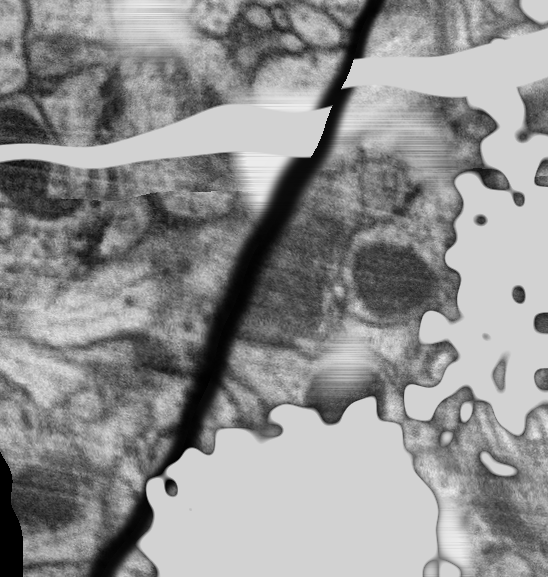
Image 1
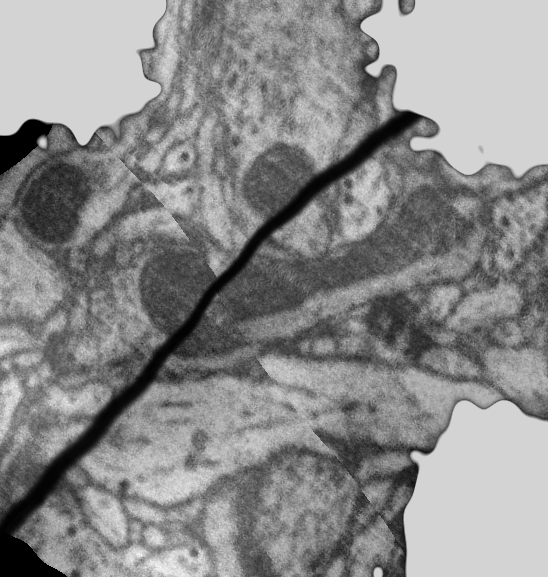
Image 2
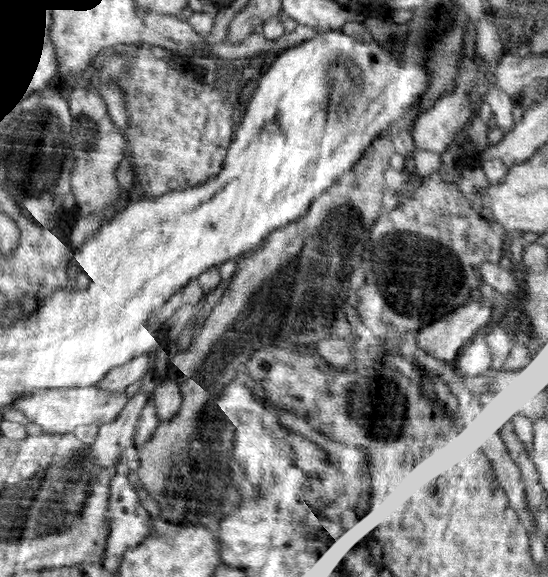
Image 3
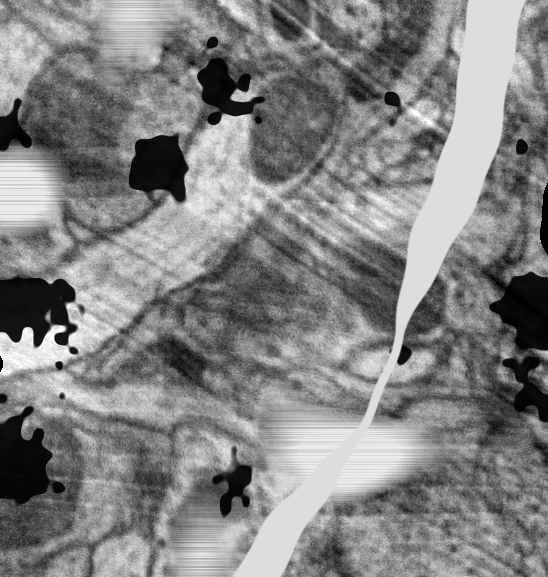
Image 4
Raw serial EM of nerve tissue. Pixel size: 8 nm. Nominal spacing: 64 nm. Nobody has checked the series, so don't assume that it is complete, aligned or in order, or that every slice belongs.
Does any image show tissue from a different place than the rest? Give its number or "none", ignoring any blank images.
none

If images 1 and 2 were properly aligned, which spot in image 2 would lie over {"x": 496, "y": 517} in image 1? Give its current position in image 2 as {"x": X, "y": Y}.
{"x": 216, "y": 7}

